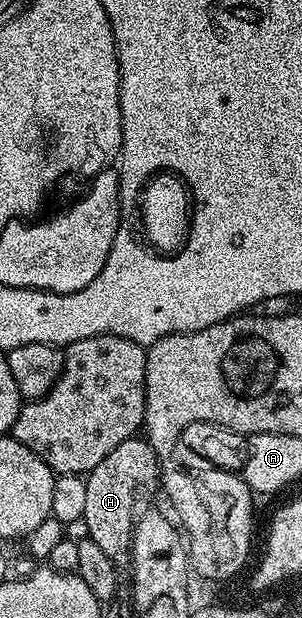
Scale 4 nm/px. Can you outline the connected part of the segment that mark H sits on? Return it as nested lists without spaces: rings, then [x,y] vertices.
[[[134,436],[121,442],[112,453],[107,454],[86,475],[82,525],[85,524],[88,539],[96,542],[105,554],[119,564],[130,555],[132,530],[137,515],[138,492],[151,489],[158,483],[161,473],[156,452],[152,450],[150,443],[139,436]]]

